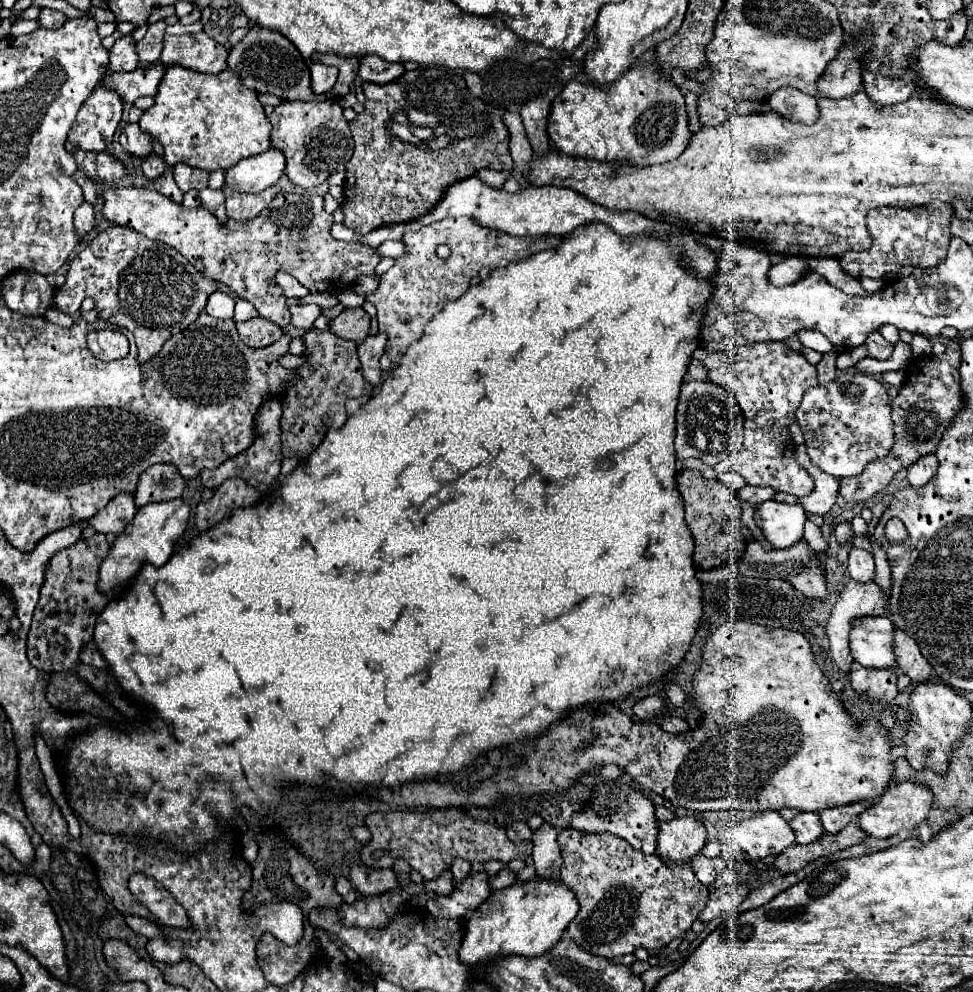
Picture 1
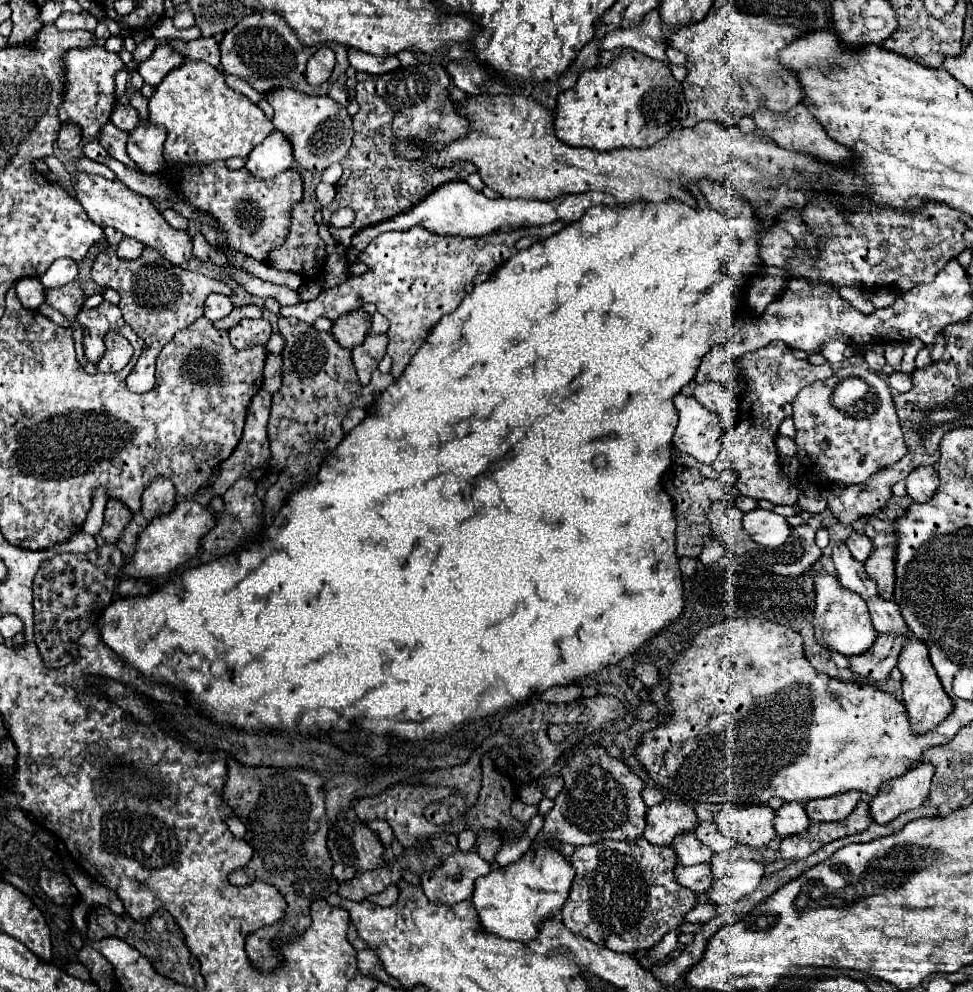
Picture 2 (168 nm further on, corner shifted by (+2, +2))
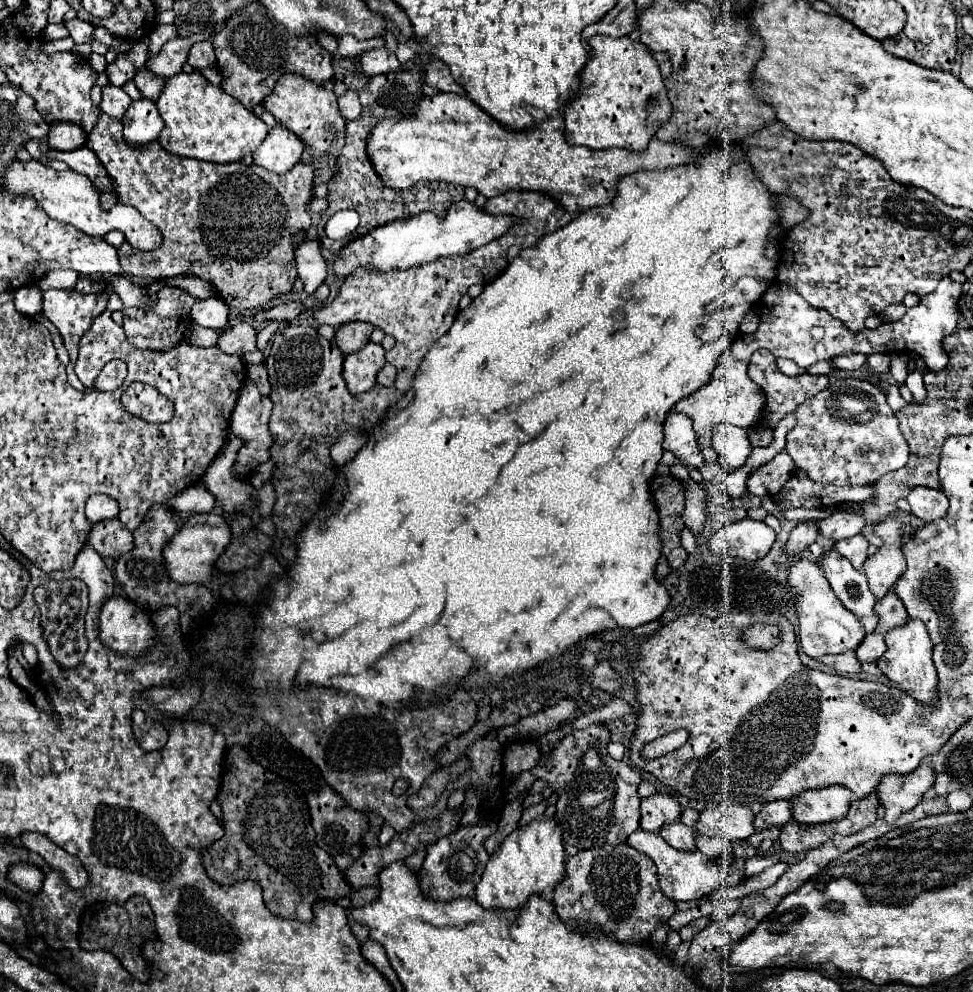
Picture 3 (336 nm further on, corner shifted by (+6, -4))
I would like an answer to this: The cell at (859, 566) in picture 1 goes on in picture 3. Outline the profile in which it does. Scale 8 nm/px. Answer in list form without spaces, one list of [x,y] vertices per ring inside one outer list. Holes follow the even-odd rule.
[[[855,534],[851,538],[843,538],[839,542],[835,542],[835,550],[845,556],[855,568],[861,568],[865,558],[867,558],[867,546],[869,542],[865,540],[863,534]]]

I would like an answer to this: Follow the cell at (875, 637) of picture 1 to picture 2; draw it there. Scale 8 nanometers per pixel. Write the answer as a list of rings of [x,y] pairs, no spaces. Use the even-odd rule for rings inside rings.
[[[815,574],[815,610],[813,610],[813,630],[819,646],[825,646],[829,650],[835,650],[843,656],[853,656],[853,654],[863,654],[865,650],[871,648],[871,644],[877,638],[877,632],[871,624],[871,616],[867,610],[865,600],[849,592],[847,588],[841,588],[839,580],[831,574]]]

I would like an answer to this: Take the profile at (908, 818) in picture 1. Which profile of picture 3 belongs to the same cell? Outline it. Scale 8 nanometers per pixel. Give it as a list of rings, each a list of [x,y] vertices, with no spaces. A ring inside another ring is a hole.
[[[929,764],[917,766],[911,774],[905,778],[883,778],[881,786],[877,786],[877,798],[883,808],[883,818],[885,822],[895,822],[901,814],[913,810],[923,794],[933,786],[935,774]]]

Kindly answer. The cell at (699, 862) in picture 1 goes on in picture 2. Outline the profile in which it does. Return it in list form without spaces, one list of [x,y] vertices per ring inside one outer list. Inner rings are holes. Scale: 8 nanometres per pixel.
[[[685,832],[685,836],[677,836],[677,840],[673,840],[673,850],[677,852],[681,864],[687,866],[709,862],[713,856],[713,852],[693,836],[693,832]]]

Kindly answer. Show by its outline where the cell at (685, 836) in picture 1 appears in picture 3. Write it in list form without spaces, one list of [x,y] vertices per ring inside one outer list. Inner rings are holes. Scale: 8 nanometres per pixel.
[[[655,794],[641,800],[641,830],[659,832],[671,822],[679,822],[681,806],[673,796]]]

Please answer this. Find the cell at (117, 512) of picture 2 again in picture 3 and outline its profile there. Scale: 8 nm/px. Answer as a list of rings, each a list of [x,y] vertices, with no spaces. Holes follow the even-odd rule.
[[[117,518],[101,520],[93,524],[89,538],[89,546],[93,546],[105,558],[119,558],[133,548],[133,534],[121,526]]]

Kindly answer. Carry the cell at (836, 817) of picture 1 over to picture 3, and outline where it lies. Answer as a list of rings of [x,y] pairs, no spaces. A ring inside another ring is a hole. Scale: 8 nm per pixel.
[[[831,786],[831,790],[809,790],[809,794],[799,794],[793,798],[793,820],[799,824],[825,824],[833,820],[845,818],[849,804],[853,800],[853,794],[841,786]]]

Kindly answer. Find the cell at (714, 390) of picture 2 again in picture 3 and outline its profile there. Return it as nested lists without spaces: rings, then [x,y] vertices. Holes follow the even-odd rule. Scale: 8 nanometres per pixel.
[[[719,424],[717,430],[713,430],[711,446],[719,454],[719,464],[723,470],[735,470],[743,466],[753,450],[747,430],[731,424]]]

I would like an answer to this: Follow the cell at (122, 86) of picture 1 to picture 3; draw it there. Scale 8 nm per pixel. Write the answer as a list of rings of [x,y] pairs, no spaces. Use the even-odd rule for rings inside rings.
[[[207,30],[205,34],[193,34],[193,38],[175,38],[175,40],[169,40],[161,50],[159,54],[151,54],[149,60],[147,60],[147,70],[153,72],[155,76],[159,78],[171,78],[171,76],[177,76],[181,72],[181,66],[185,64],[185,58],[187,58],[187,52],[189,48],[199,42],[199,40],[205,40],[205,38],[211,38],[213,30]]]

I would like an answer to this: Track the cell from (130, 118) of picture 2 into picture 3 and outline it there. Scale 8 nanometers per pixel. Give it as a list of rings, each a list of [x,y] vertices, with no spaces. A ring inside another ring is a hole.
[[[105,86],[105,88],[103,88],[103,100],[101,100],[99,108],[101,108],[103,114],[121,120],[121,118],[125,116],[125,112],[127,112],[127,108],[129,108],[131,102],[133,102],[133,100],[127,96],[127,92],[125,92],[123,88]]]

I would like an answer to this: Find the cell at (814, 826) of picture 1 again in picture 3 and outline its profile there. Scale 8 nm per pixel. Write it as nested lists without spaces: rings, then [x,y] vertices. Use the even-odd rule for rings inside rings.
[[[769,802],[763,806],[763,812],[755,816],[755,826],[759,830],[769,830],[773,826],[785,826],[793,822],[791,802]]]

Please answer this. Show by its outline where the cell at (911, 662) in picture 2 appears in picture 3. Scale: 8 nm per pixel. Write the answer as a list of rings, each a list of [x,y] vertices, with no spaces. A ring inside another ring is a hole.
[[[909,620],[905,626],[893,628],[885,636],[885,644],[887,644],[887,650],[877,660],[877,666],[881,668],[881,672],[889,680],[893,680],[903,692],[913,696],[919,704],[925,704],[929,708],[937,706],[939,684],[937,684],[937,672],[931,660],[931,638],[925,630],[925,624],[921,624],[921,620]]]

